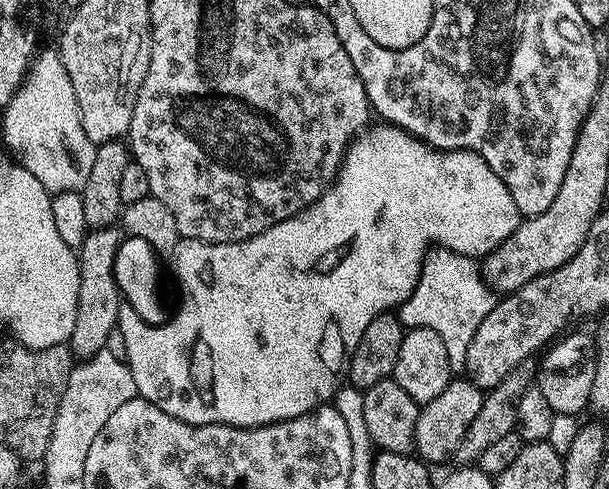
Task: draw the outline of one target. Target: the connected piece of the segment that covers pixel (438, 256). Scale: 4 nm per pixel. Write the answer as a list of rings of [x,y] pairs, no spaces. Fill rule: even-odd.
[[[435,246],[423,257],[417,286],[409,299],[399,305],[397,315],[404,329],[428,328],[439,335],[441,342],[445,342],[452,373],[459,374],[465,369],[465,356],[469,354],[469,342],[473,342],[477,326],[489,318],[489,310],[496,303],[496,293],[483,279],[480,265],[472,257]]]

